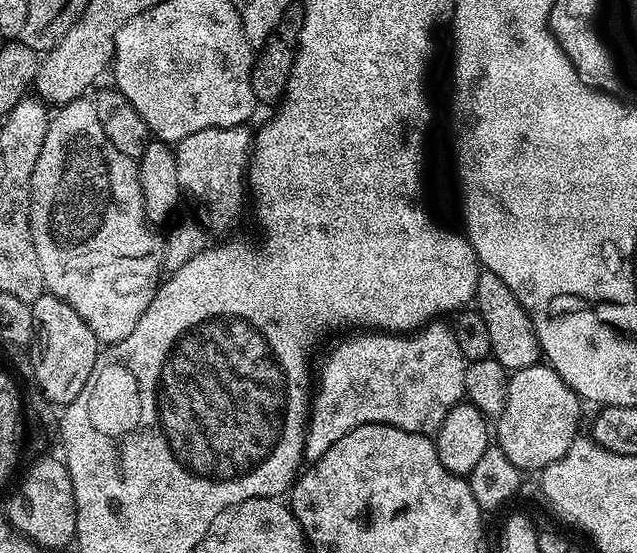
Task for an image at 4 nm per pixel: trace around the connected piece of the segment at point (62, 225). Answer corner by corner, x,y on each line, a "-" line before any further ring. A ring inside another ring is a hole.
83,97
74,99
70,103
61,104
53,112
48,129
48,137
44,141
44,149
40,153
40,161
36,161
36,169
30,178
30,224
32,225
32,241
36,241
36,257
40,257
40,270
44,272
44,285
49,294
60,297
60,301
68,301
80,317
84,317
84,325
96,333
99,344
109,345
124,341
132,329
140,322
140,317
144,317
144,309
152,301
152,297
158,292
158,285
164,275
162,258
164,257
165,238
157,235
155,228
149,219
146,218
146,205
144,203
144,193
140,177
138,176
138,164
128,156
122,155
120,149
105,135
101,127
100,119
97,117
95,104
89,98

